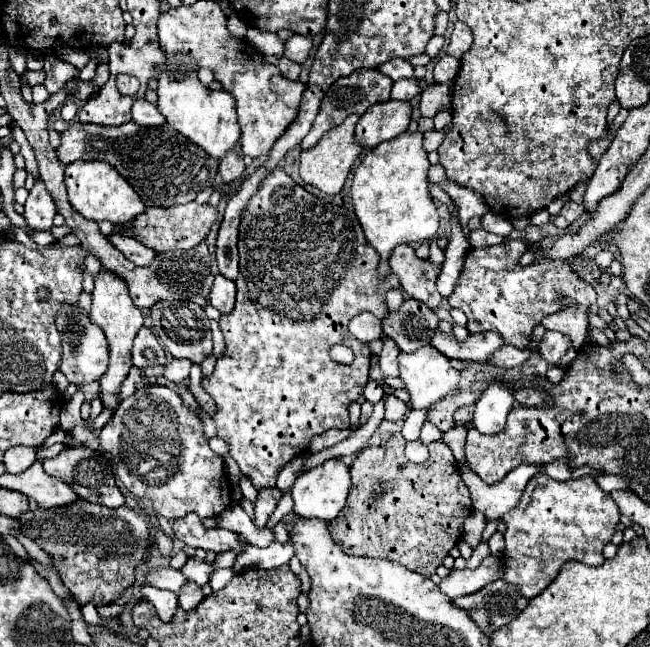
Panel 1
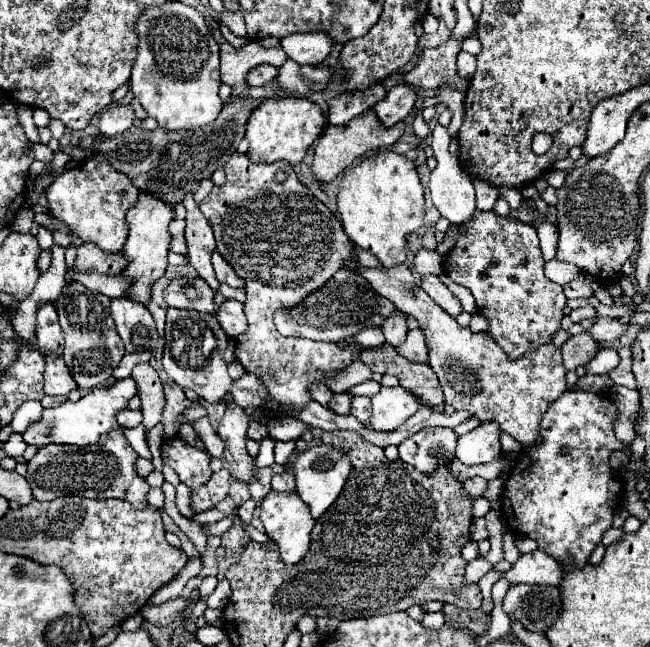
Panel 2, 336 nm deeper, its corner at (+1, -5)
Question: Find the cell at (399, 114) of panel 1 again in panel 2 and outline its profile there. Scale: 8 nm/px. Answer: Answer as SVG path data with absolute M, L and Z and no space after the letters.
M401 83L401 85L395 85L391 91L387 91L385 99L381 103L377 103L375 113L377 113L379 121L385 127L389 127L389 125L403 121L411 113L415 101L417 101L417 93L409 85Z

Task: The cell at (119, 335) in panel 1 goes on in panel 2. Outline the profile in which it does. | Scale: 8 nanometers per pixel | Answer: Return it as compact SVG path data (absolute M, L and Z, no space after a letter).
M139 193L137 203L127 211L127 224L129 226L129 239L123 247L125 257L129 259L129 267L123 271L123 275L135 279L135 285L131 285L127 297L139 299L139 303L147 303L151 297L151 285L165 273L167 269L167 253L169 253L169 223L175 217L175 207L165 203L163 199L151 195L151 193Z

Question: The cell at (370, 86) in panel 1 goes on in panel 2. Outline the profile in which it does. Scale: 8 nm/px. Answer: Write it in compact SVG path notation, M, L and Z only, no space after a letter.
M381 83L373 85L373 87L367 87L367 89L361 89L361 91L355 91L355 93L343 93L343 95L337 95L333 97L327 105L329 105L329 111L327 111L327 123L329 125L345 125L349 123L353 117L361 115L363 111L371 109L377 101L381 101L385 97L385 89Z

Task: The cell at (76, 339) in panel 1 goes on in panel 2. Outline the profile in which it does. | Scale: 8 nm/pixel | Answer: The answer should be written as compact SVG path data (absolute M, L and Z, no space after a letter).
M69 283L57 299L59 325L65 333L65 363L81 389L93 389L107 381L113 369L125 355L125 345L117 335L113 317L109 313L109 299L97 291L89 291L79 283Z

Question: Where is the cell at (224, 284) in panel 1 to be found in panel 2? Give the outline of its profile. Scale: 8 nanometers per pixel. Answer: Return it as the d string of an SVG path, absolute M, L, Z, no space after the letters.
M233 299L225 301L217 311L217 319L219 319L223 331L231 339L235 339L247 331L247 319L243 313L243 305L239 301L233 301Z

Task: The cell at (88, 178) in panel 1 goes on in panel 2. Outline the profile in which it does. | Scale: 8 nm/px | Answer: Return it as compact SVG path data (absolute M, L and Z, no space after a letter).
M102 154L88 158L81 167L61 173L45 195L47 211L61 219L69 227L69 233L77 235L83 243L93 243L105 253L119 253L123 249L129 235L125 213L137 201L139 191L131 179L115 171Z

